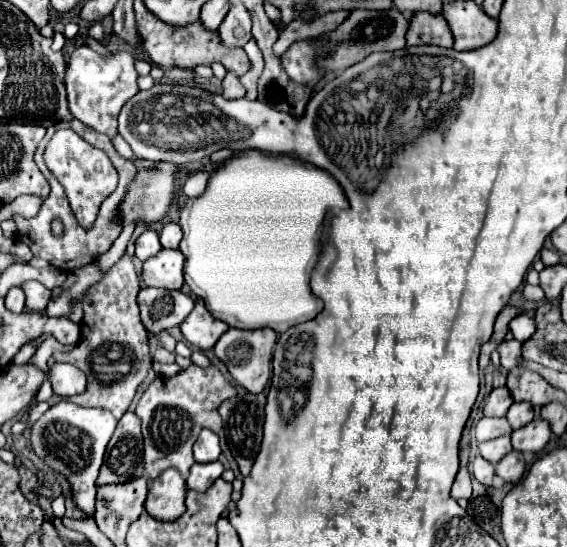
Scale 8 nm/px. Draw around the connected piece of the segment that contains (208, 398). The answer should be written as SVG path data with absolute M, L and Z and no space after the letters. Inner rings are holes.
M192 364L188 370L182 370L172 378L154 378L136 406L136 414L142 420L146 476L154 480L166 468L176 468L182 476L186 476L194 464L192 444L196 442L200 430L209 428L218 434L223 429L224 422L218 414L218 406L232 396L236 396L236 388L216 366L200 368Z

